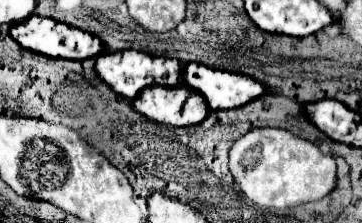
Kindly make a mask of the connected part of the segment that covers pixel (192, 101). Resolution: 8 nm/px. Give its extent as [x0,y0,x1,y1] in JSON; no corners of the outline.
[131,87,209,127]

